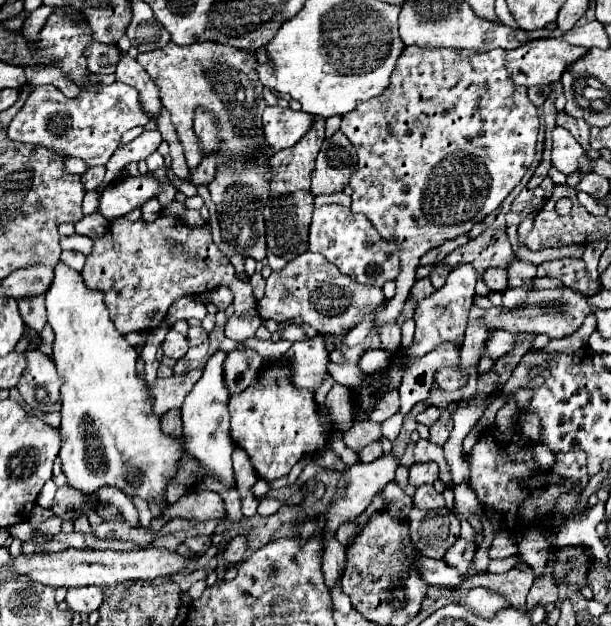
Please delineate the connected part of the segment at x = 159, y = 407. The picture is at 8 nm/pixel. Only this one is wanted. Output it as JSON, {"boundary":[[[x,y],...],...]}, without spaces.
{"boundary":[[[191,370],[181,376],[171,378],[157,378],[149,384],[149,394],[153,402],[153,414],[163,416],[171,408],[181,408],[185,396],[191,392],[193,384],[201,378],[201,370]]]}

